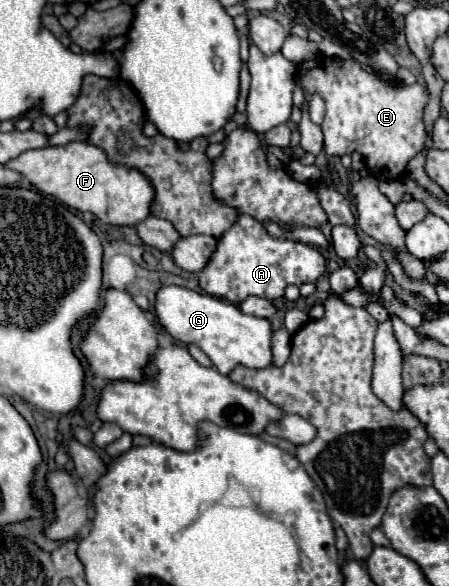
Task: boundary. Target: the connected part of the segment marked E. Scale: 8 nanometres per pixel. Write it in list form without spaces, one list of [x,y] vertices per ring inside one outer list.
[[[308,60],[300,66],[300,84],[310,94],[318,92],[326,102],[322,122],[324,152],[328,156],[344,156],[360,152],[370,172],[382,180],[398,180],[404,176],[406,164],[426,142],[422,112],[428,102],[428,90],[422,84],[404,86],[386,84],[366,74],[356,60]]]

